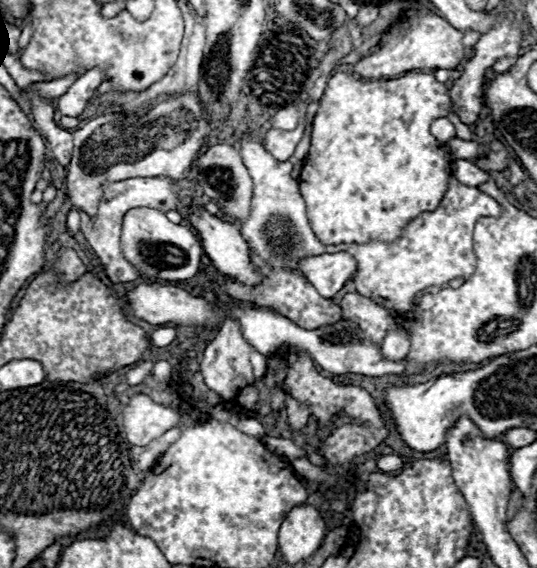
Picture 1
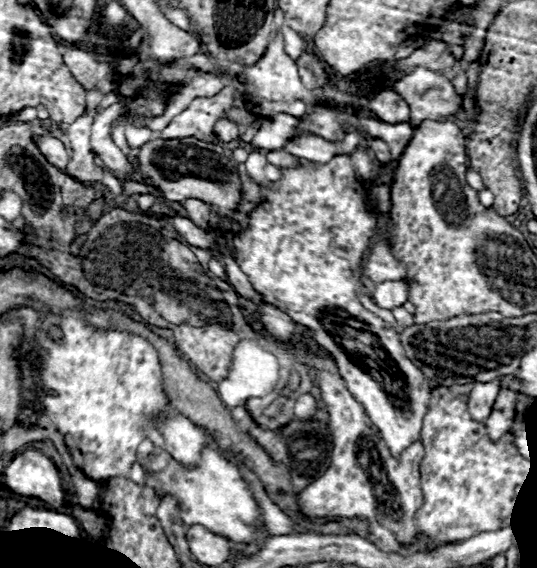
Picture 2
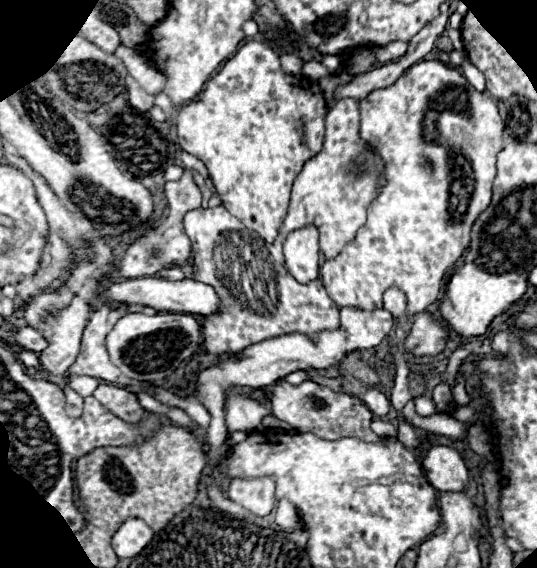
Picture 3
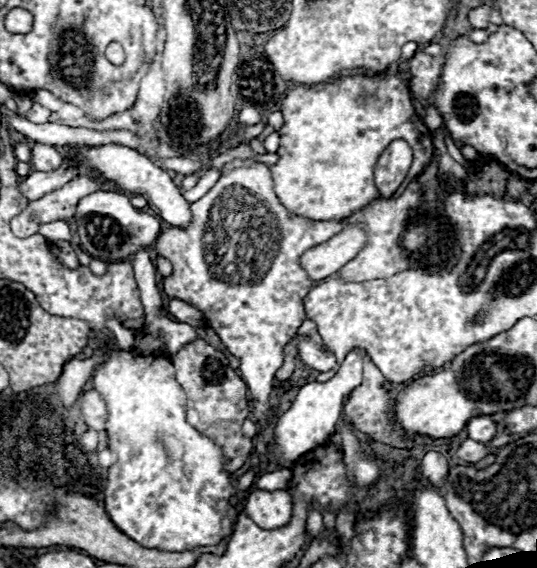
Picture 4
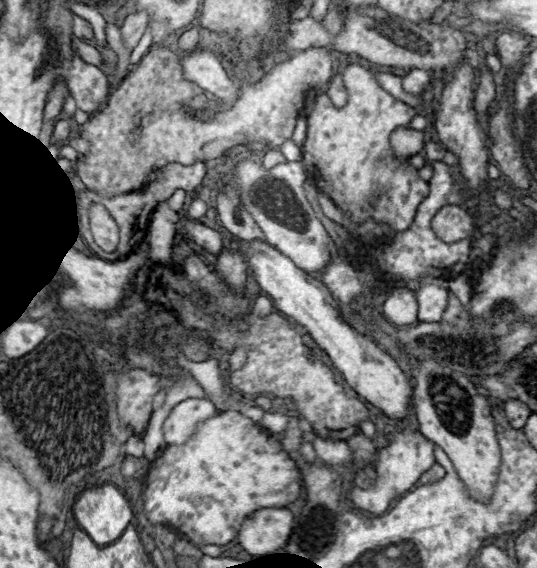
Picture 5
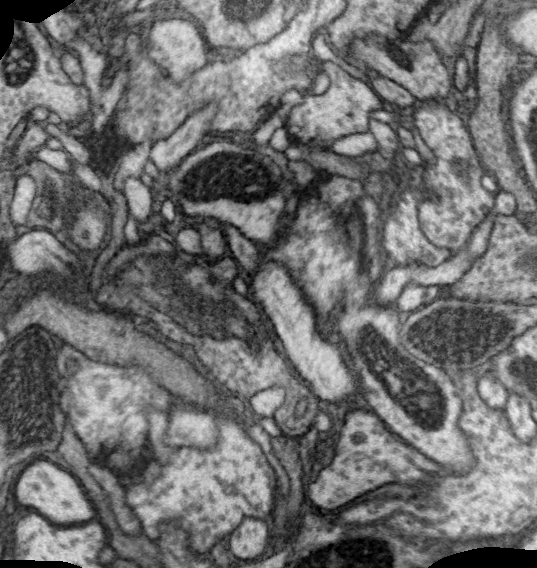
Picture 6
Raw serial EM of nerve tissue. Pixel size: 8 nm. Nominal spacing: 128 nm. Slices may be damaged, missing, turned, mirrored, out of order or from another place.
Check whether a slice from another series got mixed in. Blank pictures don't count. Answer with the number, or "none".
none

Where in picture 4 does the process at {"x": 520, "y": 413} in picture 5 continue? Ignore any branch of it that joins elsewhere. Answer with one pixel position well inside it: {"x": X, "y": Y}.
{"x": 482, "y": 429}

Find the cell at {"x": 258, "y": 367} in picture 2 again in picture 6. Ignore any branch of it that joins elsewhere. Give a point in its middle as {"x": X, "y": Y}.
{"x": 265, "y": 404}

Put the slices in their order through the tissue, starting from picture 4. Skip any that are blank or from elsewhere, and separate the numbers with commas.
4, 3, 1, 5, 6, 2

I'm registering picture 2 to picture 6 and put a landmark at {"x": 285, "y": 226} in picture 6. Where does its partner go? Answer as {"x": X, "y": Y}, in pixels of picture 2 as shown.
{"x": 259, "y": 239}

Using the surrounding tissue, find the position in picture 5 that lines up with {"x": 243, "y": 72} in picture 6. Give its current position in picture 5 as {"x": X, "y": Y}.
{"x": 263, "y": 92}

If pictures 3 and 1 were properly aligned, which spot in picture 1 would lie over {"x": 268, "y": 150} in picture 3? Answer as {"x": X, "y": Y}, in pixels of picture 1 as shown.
{"x": 379, "y": 174}

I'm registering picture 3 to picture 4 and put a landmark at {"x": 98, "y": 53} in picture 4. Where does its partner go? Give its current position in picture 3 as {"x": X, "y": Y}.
{"x": 9, "y": 237}

